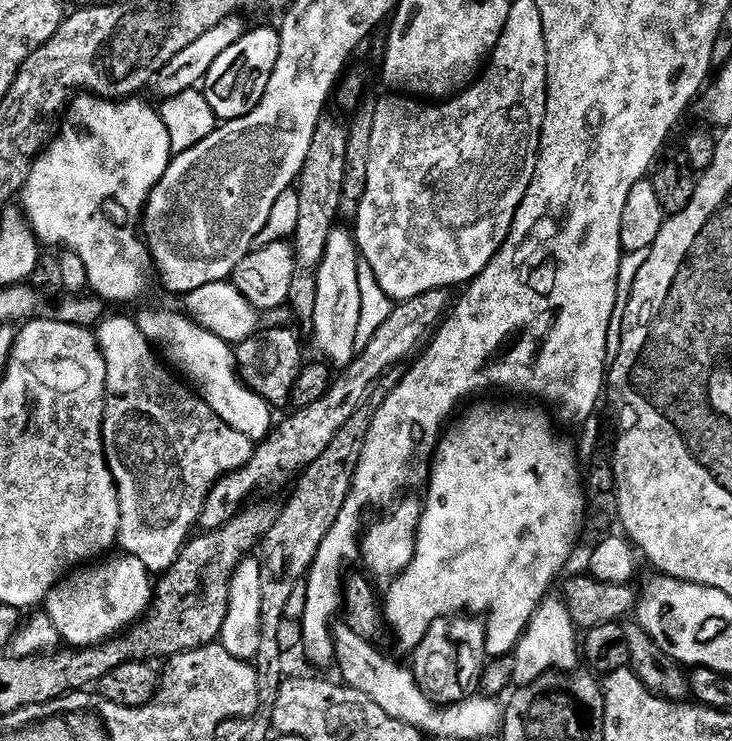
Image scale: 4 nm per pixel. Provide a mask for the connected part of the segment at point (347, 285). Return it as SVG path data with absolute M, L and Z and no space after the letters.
M344 226L332 229L330 242L326 242L326 258L318 272L318 299L314 302L314 314L310 331L316 335L316 344L324 351L323 359L333 369L347 369L358 355L358 318L362 314L362 294L358 294L358 270L362 263L356 237Z

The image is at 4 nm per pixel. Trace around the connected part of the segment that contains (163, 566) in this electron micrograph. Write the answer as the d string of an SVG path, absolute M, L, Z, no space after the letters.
M110 316L100 322L98 339L100 348L104 352L106 382L108 383L108 399L104 410L104 457L108 459L108 469L116 479L116 488L120 492L120 538L118 544L127 555L138 558L138 562L142 562L142 566L146 566L149 573L164 574L169 568L173 568L177 560L180 559L180 553L193 535L194 530L192 530L192 527L201 523L204 514L204 502L208 499L208 495L212 493L212 488L215 487L219 480L223 480L225 476L231 476L233 472L238 472L240 468L244 468L250 463L254 451L254 442L251 438L242 436L240 433L236 433L234 429L231 429L203 401L201 396L196 395L195 391L183 379L177 378L165 367L157 349L145 338L139 323L133 317L131 320L128 316Z

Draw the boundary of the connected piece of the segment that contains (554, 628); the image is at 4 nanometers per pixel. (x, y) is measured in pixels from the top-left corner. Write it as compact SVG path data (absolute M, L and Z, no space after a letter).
M549 594L532 615L532 621L524 631L524 636L516 644L514 663L512 664L512 684L527 686L552 673L571 674L577 671L582 660L582 648L578 643L578 629L572 622L567 603L559 600L556 594Z

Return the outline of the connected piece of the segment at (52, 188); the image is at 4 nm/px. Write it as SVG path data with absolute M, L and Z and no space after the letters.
M80 94L71 101L63 117L62 131L44 149L28 176L22 191L22 210L33 234L41 245L49 244L52 248L70 251L82 258L89 274L89 289L109 305L140 300L147 294L152 280L154 284L152 253L148 250L145 237L138 233L148 199L173 159L170 134L155 107L143 104L140 98L116 103L91 94Z

